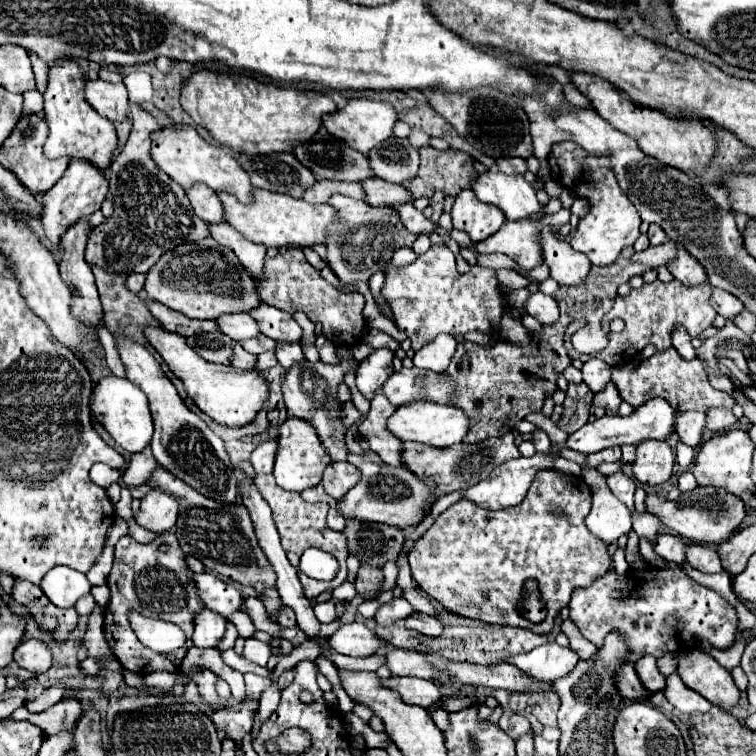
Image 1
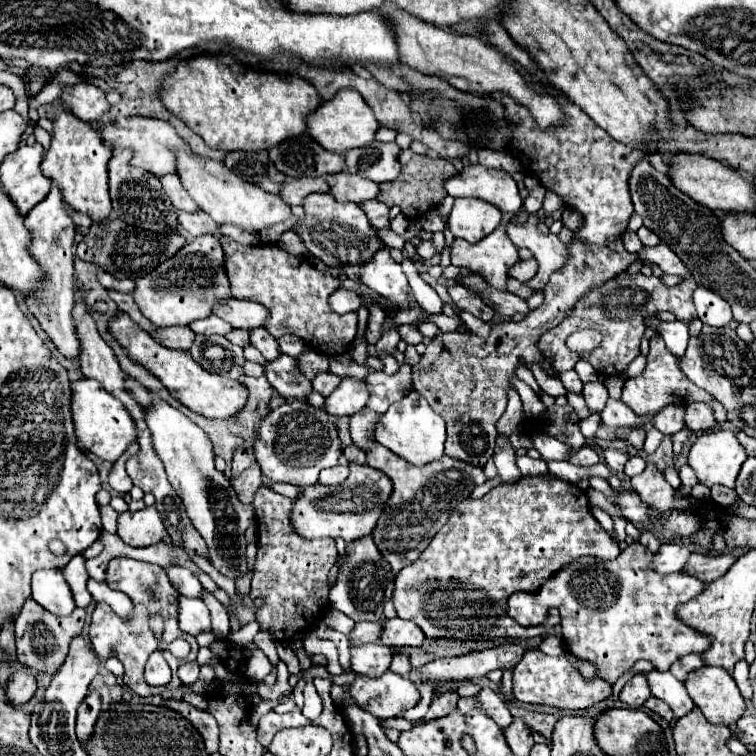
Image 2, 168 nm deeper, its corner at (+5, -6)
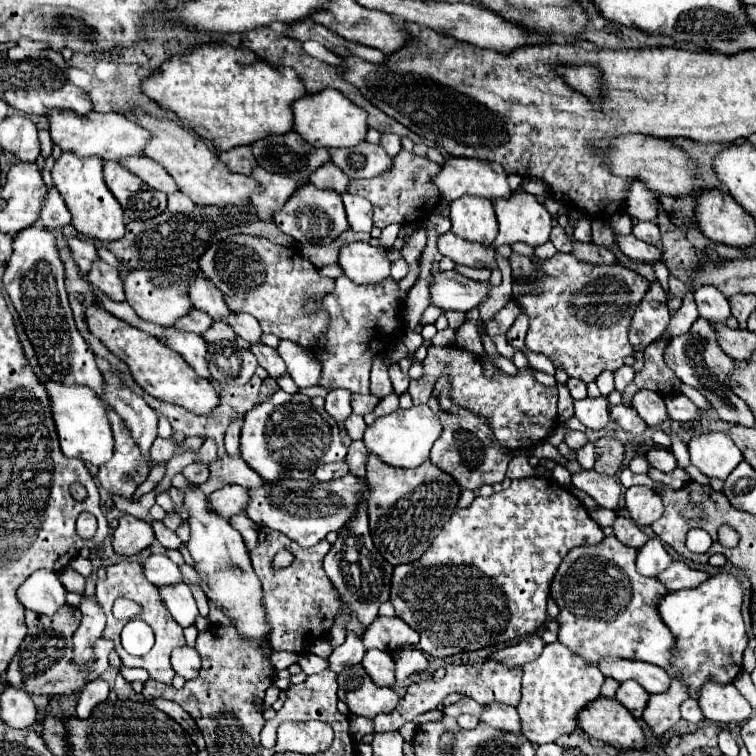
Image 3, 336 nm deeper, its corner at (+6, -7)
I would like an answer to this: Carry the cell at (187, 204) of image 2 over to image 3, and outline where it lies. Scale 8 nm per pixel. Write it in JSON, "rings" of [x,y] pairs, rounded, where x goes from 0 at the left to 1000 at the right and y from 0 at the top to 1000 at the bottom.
{"rings":[[[176,208],[176,210],[160,210],[157,216],[160,221],[165,221],[168,226],[176,226],[181,234],[187,234],[192,242],[197,242],[197,247],[216,253],[216,255],[229,255],[234,253],[234,245],[229,242],[229,234],[202,210],[197,208]]]}

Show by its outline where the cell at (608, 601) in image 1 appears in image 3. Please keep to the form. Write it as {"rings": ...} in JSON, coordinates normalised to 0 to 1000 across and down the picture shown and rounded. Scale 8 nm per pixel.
{"rings":[[[811,708],[800,710],[792,721],[769,721],[750,731],[729,771],[729,790],[739,803],[739,848],[758,864],[769,866],[776,877],[792,877],[798,869],[821,869],[856,874],[882,885],[890,866],[888,858],[893,853],[893,845],[890,837],[874,821],[866,800],[885,782],[866,763],[845,761],[840,753],[840,737],[843,729],[837,724],[824,721]]]}

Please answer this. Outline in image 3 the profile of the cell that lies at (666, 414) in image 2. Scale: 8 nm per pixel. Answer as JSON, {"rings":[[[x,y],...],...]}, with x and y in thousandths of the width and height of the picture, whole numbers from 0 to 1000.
{"rings":[[[843,517],[843,520],[845,522],[837,525],[837,538],[848,549],[848,554],[858,565],[874,562],[885,552],[882,541],[880,541],[880,533],[877,533],[877,525],[869,522],[866,517]]]}

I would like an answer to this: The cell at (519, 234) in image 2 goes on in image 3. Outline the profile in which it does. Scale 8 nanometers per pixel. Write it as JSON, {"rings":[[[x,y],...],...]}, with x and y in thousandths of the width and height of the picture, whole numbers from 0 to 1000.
{"rings":[[[684,250],[673,263],[652,263],[652,271],[660,292],[660,311],[652,327],[679,324],[684,319],[710,327],[726,319],[729,284],[708,258]]]}

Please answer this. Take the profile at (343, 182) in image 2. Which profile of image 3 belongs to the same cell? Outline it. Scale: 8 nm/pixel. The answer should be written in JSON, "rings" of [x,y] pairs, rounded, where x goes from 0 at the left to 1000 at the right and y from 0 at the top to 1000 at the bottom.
{"rings":[[[438,213],[425,218],[419,226],[414,226],[414,231],[409,234],[409,239],[417,247],[427,247],[427,250],[440,250],[446,255],[456,255],[462,247],[462,234]]]}

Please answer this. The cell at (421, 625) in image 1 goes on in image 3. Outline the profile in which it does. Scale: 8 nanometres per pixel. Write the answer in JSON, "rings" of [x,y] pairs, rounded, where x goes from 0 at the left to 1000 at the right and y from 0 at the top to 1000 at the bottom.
{"rings":[[[499,816],[480,840],[483,861],[504,858],[504,861],[522,861],[536,853],[552,853],[554,840],[528,816]]]}

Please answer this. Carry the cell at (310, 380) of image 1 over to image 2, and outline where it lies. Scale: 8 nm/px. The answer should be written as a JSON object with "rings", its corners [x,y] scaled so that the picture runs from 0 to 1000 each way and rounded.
{"rings":[[[370,468],[368,476],[352,479],[349,495],[360,513],[378,529],[405,529],[407,519],[413,519],[413,503],[397,492],[394,479],[378,468]]]}

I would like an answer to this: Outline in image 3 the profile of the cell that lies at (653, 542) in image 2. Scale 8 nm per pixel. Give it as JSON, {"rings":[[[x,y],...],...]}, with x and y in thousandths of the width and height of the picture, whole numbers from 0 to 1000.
{"rings":[[[816,676],[816,687],[811,692],[811,705],[813,710],[835,724],[848,724],[848,718],[853,718],[858,710],[848,702],[848,697],[843,697],[837,689],[832,689],[829,684],[821,681],[821,676]]]}

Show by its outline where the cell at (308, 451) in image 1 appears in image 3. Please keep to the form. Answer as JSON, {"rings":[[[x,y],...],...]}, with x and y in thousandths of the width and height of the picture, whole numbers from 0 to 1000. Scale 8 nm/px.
{"rings":[[[366,515],[353,530],[343,533],[321,552],[319,607],[351,636],[364,636],[369,631],[411,634],[422,610],[454,610],[456,602],[459,591],[451,586],[446,557],[398,520],[382,522],[374,515]]]}

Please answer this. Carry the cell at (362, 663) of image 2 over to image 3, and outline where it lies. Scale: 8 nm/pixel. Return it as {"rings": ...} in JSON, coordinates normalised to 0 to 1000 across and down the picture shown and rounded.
{"rings":[[[491,858],[483,864],[478,880],[483,882],[483,888],[488,890],[488,896],[504,906],[504,909],[522,909],[522,874],[515,864],[501,861],[501,858]]]}

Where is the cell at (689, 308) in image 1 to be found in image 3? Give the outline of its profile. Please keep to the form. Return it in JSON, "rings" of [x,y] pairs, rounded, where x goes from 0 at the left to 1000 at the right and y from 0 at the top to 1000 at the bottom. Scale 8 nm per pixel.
{"rings":[[[676,335],[673,348],[679,353],[679,398],[700,419],[694,456],[702,464],[724,470],[734,488],[745,488],[771,507],[787,504],[798,488],[824,485],[824,475],[837,467],[829,438],[843,401],[856,388],[853,366],[819,348],[790,353],[747,335],[734,335],[724,345]]]}

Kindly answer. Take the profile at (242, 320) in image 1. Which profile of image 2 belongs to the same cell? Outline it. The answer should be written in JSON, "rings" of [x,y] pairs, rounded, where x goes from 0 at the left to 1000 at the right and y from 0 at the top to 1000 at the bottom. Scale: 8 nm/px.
{"rings":[[[275,418],[275,421],[267,421],[267,423],[259,423],[251,429],[254,439],[259,442],[270,442],[270,444],[280,444],[280,442],[291,442],[291,444],[299,444],[304,437],[310,437],[302,426],[294,426],[294,421],[288,418]]]}

